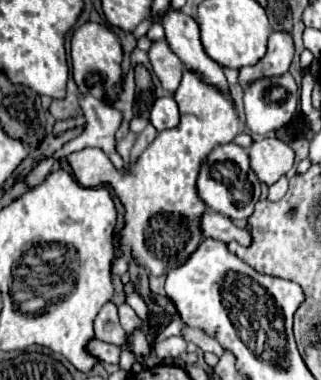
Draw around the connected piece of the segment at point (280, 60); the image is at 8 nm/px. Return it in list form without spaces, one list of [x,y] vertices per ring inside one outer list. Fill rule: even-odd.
[[[275,31],[269,37],[269,47],[265,57],[253,65],[253,67],[243,67],[239,71],[239,85],[245,89],[249,81],[261,79],[261,77],[279,77],[289,71],[291,59],[293,59],[293,39],[287,33]]]

